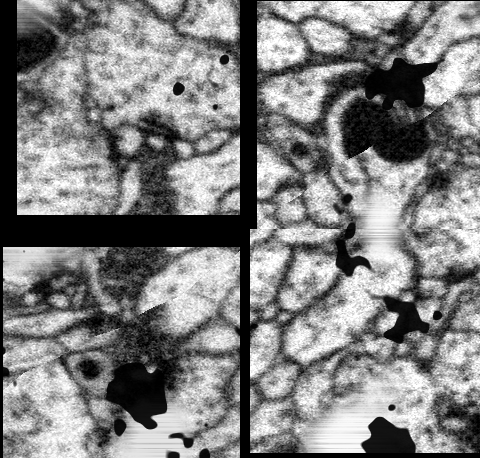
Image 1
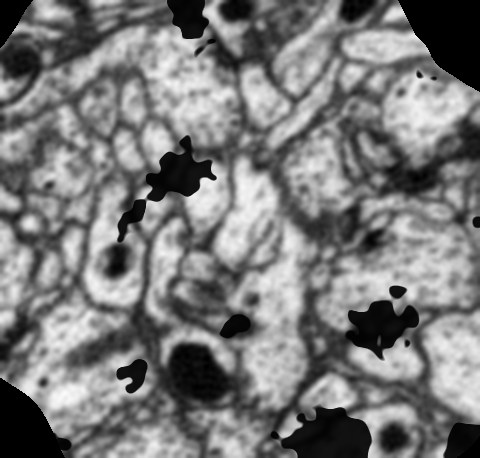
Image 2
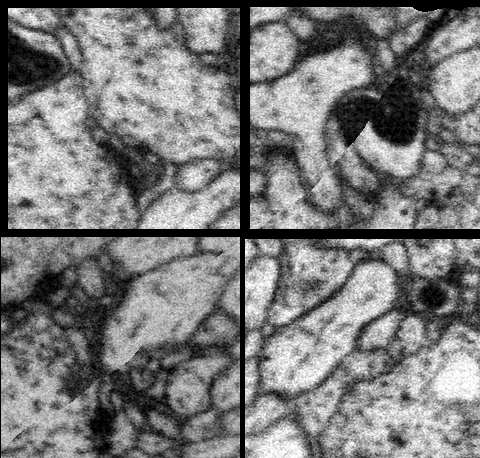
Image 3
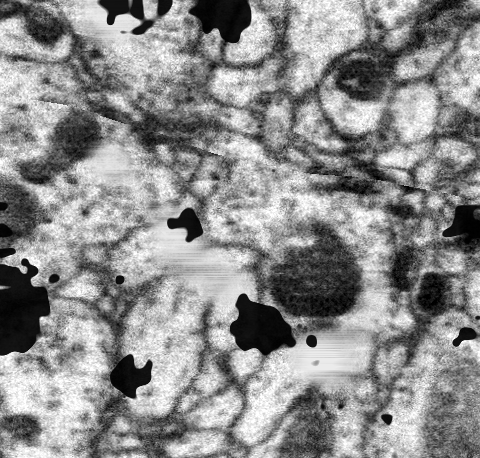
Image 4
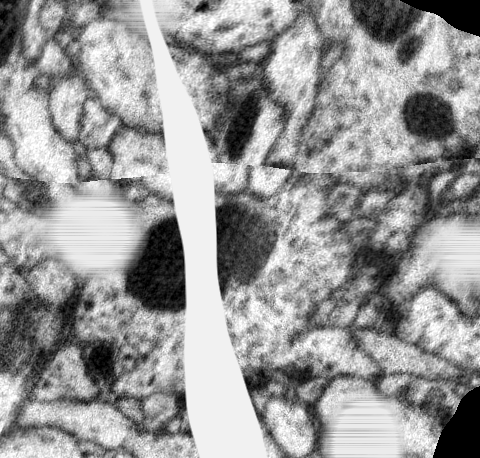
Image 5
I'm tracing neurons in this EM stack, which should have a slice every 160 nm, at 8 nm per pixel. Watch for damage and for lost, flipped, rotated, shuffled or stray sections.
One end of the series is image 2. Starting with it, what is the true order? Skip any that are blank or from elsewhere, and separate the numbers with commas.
2, 1, 3, 4, 5

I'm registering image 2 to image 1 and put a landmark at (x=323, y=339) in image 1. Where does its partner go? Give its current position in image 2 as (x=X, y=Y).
(x=113, y=176)

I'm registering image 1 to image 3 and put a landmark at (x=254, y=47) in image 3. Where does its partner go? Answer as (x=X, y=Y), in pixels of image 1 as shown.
(x=261, y=37)

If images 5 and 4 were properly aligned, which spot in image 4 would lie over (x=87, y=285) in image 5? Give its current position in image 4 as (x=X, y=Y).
(x=367, y=346)

